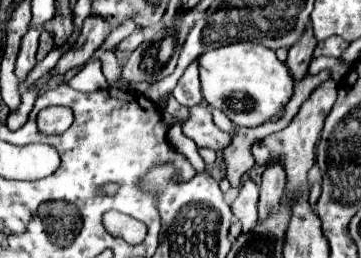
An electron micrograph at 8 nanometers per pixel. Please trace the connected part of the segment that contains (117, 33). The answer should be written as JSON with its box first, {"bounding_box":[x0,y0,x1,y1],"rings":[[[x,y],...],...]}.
{"bounding_box":[103,19,137,50],"rings":[[[128,19],[121,26],[113,29],[103,43],[103,50],[110,50],[121,40],[128,37],[137,28],[136,24]]]}

